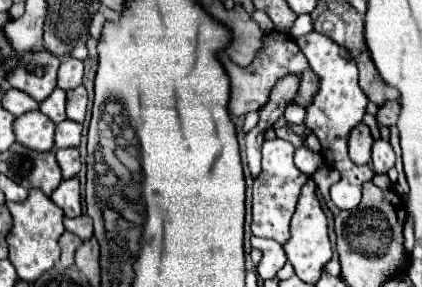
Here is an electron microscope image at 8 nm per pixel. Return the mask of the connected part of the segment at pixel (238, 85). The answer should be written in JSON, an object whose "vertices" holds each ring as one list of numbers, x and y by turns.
{"vertices":[[278,30,268,32,268,34,262,38,262,48,256,52,254,60,252,60,246,68,242,68,242,66,230,62,224,52,218,52,218,60,222,62,222,66,224,66,224,70,226,70,228,78,230,78,230,102,228,102,228,110,230,110,230,114,234,114,234,116,246,116,246,114,252,112,252,110,260,110,262,104,266,104,272,86,274,86,282,76,286,76,286,74,290,74,290,72,302,74,302,84,300,84,298,96,296,96,296,100,294,100,296,104,300,104,300,106,310,104,310,100,314,98,314,92,316,92,316,88,318,88,318,78,310,72,310,68,308,68,308,64,306,64,306,58,304,58,302,52,296,48,294,40,292,40,288,34,278,32]]}

